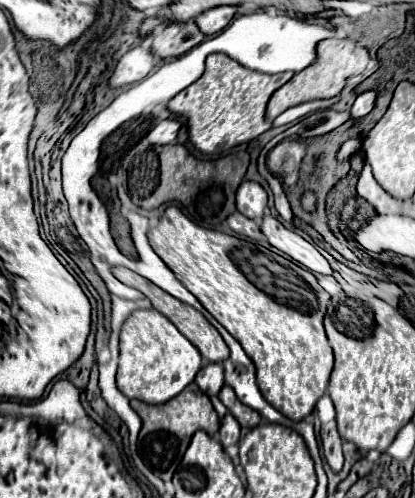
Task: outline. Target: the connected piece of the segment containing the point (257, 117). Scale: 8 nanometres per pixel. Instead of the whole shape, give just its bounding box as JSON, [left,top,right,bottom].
[168,53,294,153]

